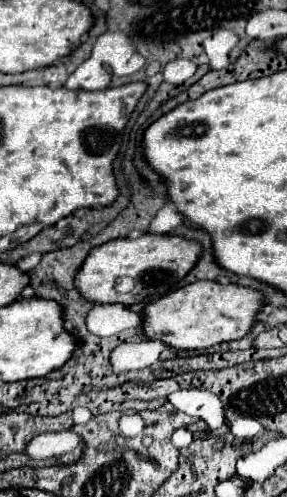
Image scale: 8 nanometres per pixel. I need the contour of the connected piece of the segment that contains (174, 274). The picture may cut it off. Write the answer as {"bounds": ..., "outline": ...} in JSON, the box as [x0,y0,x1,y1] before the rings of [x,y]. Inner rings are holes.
{"bounds":[77,234,203,306],"outline":[[[141,234],[137,238],[117,238],[99,246],[97,250],[93,250],[93,254],[89,254],[89,258],[81,266],[81,274],[77,274],[77,288],[85,294],[85,298],[99,304],[119,302],[131,306],[147,298],[157,300],[179,288],[181,280],[199,262],[201,252],[203,246],[197,240],[187,240],[183,236]],[[123,276],[133,278],[135,282],[133,290],[127,294],[117,292],[115,288],[115,282]]]}

